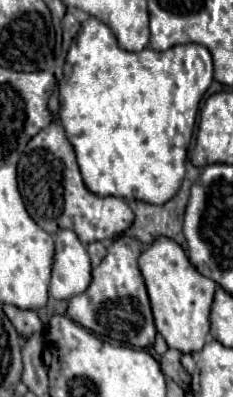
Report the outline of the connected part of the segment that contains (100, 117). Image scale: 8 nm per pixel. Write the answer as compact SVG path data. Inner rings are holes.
M91 16L81 24L79 36L71 44L66 58L64 76L59 83L59 118L75 148L85 186L97 196L135 198L149 204L169 202L181 188L187 146L193 136L199 102L213 82L209 48L199 44L179 44L167 52L155 52L151 48L127 52L119 48L111 28ZM179 136L183 138L183 144L177 143Z

